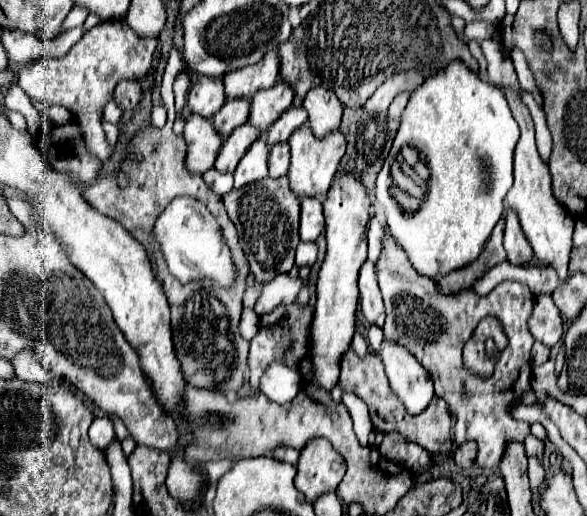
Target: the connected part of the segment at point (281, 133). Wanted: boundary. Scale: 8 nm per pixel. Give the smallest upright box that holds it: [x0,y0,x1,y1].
[266,106,308,146]

